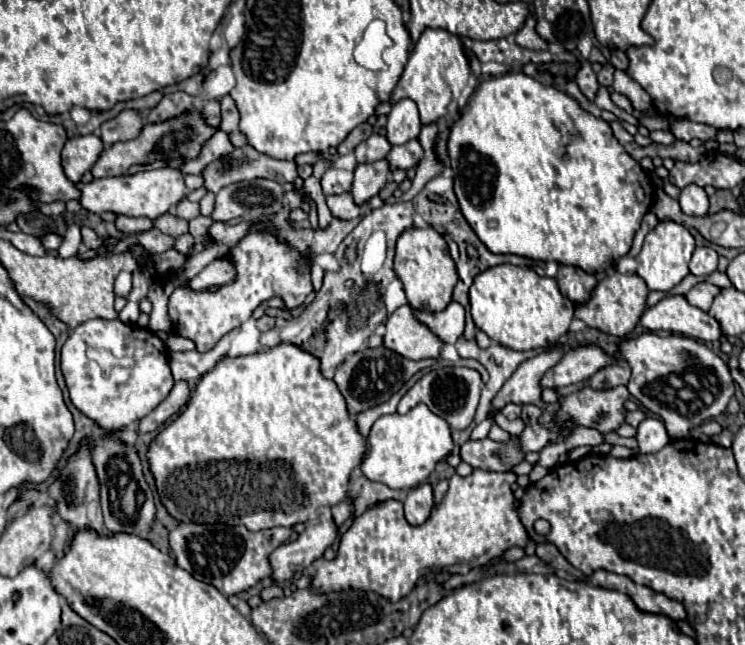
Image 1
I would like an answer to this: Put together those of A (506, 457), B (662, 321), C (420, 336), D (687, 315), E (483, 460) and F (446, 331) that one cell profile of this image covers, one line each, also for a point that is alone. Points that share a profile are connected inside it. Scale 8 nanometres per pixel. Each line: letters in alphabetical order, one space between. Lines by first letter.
A E
B D
C
F

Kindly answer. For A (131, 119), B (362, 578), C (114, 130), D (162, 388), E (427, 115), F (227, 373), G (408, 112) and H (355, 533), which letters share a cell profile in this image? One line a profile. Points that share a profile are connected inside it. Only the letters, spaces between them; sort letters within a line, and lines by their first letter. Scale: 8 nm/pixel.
A C
B H
D
E
F
G

